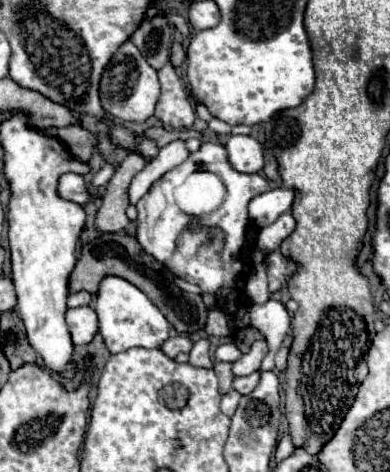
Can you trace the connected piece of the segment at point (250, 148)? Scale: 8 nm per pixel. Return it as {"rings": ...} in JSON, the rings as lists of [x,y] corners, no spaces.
{"rings":[[[230,136],[228,144],[228,158],[230,164],[238,172],[260,172],[264,166],[264,150],[262,144],[252,136]]]}

